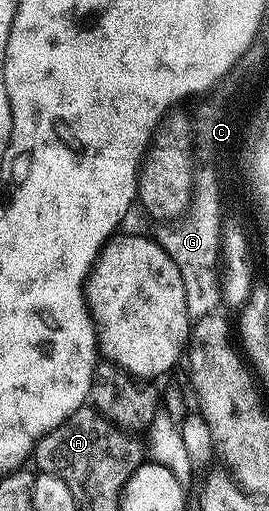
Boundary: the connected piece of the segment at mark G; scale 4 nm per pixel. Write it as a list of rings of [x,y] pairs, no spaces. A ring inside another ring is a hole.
[[[204,181],[196,182],[184,213],[173,220],[163,221],[156,233],[157,242],[162,245],[164,252],[168,252],[168,256],[172,256],[176,268],[180,268],[180,280],[184,280],[184,304],[188,304],[191,320],[215,313],[222,302],[222,291],[218,287],[224,225],[222,213],[224,207],[220,193]]]

